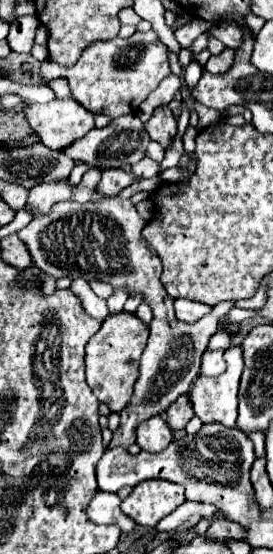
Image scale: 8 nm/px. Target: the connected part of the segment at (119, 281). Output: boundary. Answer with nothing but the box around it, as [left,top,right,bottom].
[17,198,233,448]

